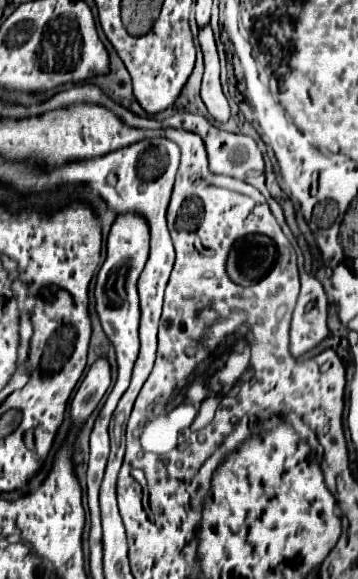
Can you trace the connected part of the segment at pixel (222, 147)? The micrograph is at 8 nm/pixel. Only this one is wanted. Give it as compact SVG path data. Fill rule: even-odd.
M175 113L167 119L161 121L163 127L183 127L187 131L197 131L207 147L207 157L209 157L209 167L213 173L221 173L221 175L229 175L235 179L241 179L253 187L257 187L259 191L267 191L265 187L265 163L263 163L263 155L259 145L255 143L255 139L251 139L249 135L239 135L239 133L229 133L223 131L219 127L215 127L209 119L201 117L201 115L193 115L193 113Z

